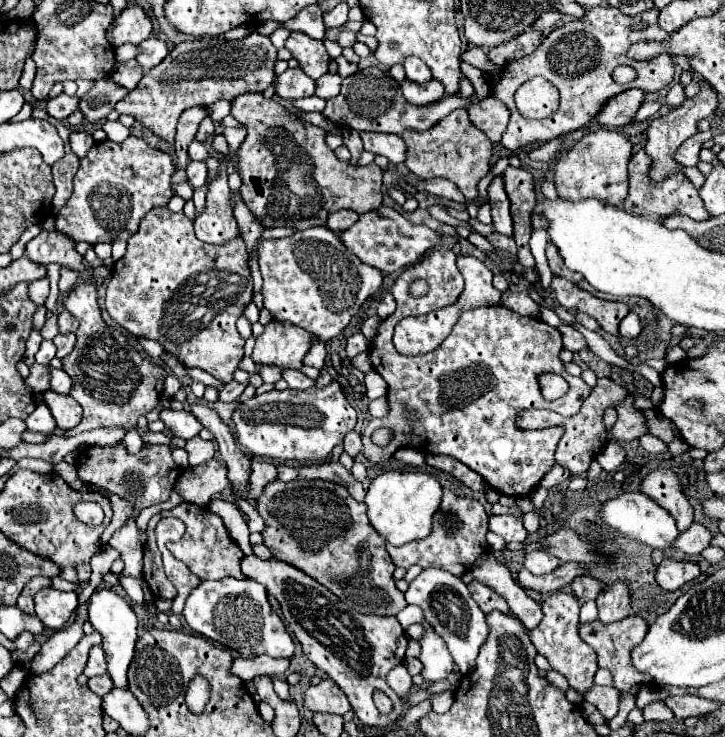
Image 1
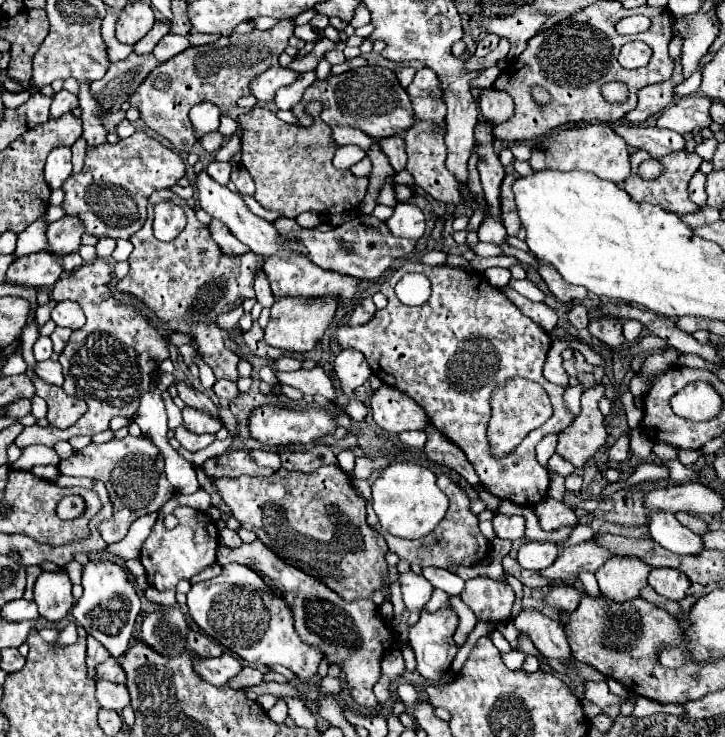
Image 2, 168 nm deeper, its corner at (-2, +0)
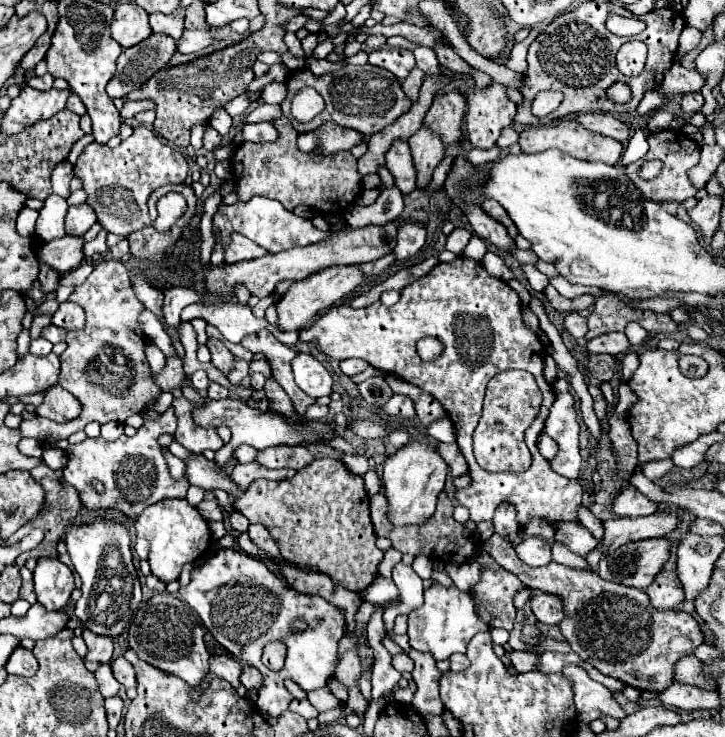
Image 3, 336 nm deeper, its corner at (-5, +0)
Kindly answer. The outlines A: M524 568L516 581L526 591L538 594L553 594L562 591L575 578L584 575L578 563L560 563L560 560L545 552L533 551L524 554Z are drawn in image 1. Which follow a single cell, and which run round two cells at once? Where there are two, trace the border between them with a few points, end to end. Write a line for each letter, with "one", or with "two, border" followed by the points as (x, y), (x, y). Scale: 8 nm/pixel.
A: two, border (560, 564), (551, 571), (540, 575), (532, 573), (526, 567), (524, 568)

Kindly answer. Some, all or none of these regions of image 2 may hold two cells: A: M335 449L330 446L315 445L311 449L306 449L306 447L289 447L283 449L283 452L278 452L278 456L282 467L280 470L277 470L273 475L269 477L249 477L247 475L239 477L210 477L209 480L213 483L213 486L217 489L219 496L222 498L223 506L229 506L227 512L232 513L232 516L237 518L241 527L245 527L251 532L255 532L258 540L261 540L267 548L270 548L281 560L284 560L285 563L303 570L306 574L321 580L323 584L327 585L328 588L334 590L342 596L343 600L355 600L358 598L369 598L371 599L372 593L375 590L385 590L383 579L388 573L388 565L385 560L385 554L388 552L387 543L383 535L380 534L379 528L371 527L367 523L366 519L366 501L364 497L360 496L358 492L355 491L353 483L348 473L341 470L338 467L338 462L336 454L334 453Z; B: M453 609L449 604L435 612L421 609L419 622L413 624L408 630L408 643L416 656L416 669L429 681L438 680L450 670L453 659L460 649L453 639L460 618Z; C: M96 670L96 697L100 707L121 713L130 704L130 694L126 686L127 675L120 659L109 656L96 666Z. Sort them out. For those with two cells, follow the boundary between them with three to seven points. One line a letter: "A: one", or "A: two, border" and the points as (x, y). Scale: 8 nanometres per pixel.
A: two, border (337, 465), (335, 463), (323, 464), (308, 471), (289, 470), (281, 467)
B: one
C: two, border (96, 679), (102, 678), (125, 684)

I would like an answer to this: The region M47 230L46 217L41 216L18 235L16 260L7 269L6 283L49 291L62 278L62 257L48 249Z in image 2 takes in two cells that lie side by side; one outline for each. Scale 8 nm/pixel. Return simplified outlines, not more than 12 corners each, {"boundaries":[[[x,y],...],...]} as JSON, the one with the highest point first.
{"boundaries":[[[45,216],[18,235],[14,256],[48,249]],[[49,249],[16,257],[6,283],[49,291],[64,273]]]}

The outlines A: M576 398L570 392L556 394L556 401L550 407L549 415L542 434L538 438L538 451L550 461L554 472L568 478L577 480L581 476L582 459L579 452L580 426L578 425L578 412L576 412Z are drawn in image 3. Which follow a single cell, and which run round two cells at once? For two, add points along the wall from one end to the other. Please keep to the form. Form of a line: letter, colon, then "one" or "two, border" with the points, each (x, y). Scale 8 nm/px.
A: two, border (543, 432), (558, 447), (558, 452), (550, 461)

